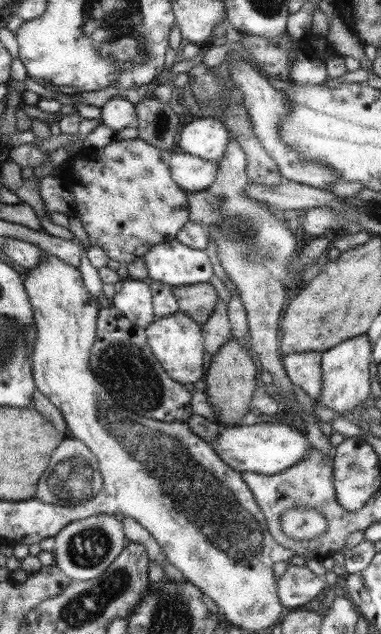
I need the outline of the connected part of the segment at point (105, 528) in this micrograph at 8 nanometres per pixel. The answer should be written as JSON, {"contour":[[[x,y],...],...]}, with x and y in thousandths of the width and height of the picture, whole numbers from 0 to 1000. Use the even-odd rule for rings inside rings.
{"contour":[[[281,811],[236,812],[181,823],[139,845],[142,861],[134,869],[142,891],[186,916],[228,916],[260,910],[331,864],[320,828],[304,814]]]}

